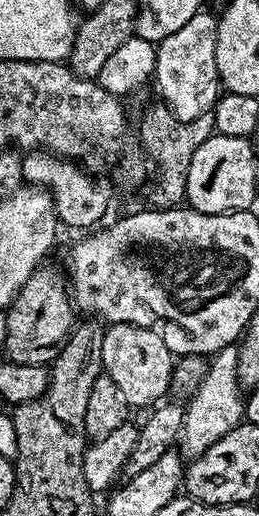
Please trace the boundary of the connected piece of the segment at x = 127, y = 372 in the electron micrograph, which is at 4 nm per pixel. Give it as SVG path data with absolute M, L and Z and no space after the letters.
M112 322L104 329L101 360L105 373L111 377L113 384L117 384L117 388L121 388L121 396L131 408L154 407L164 397L162 394L169 390L171 371L176 364L176 359L171 350L165 348L165 340L161 340L158 330L141 328L128 322Z

